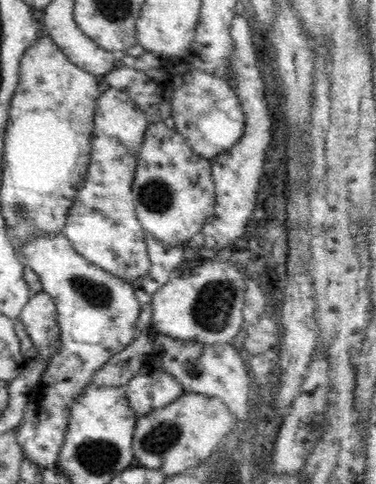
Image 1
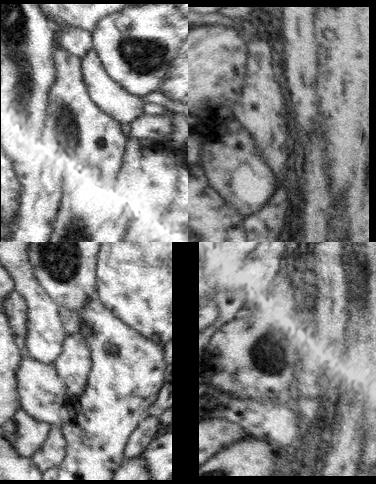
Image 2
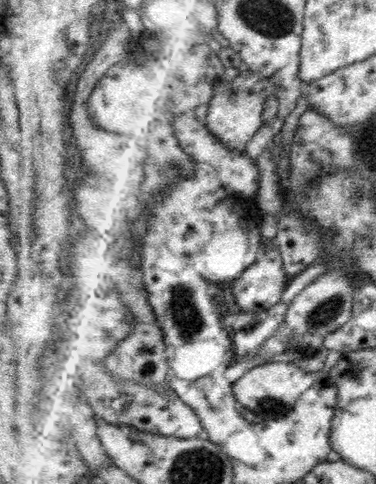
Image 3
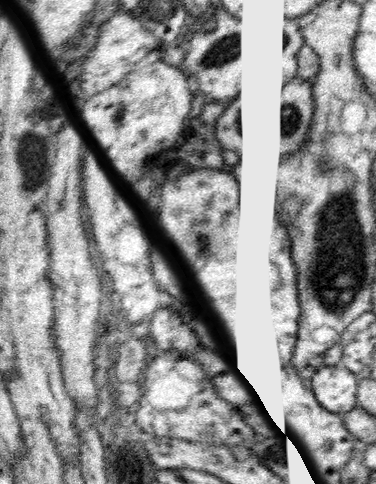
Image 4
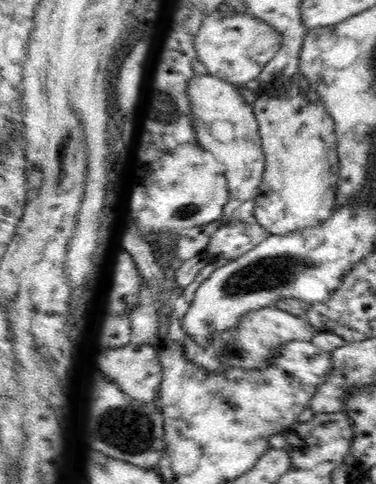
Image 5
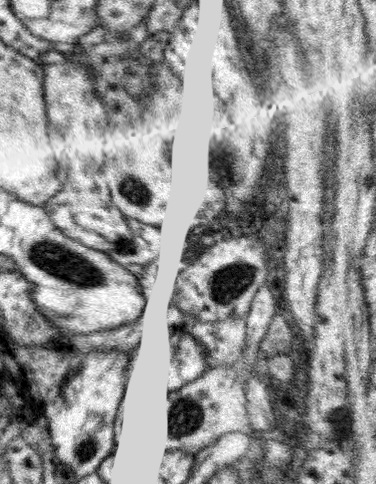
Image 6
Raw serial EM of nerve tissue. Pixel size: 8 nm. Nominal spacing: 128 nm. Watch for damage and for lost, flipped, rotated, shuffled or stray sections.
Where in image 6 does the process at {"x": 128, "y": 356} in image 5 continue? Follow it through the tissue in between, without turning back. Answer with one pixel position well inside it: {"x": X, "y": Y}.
{"x": 183, "y": 359}

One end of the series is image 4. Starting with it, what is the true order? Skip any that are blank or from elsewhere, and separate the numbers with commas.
4, 2, 1, 6, 5, 3

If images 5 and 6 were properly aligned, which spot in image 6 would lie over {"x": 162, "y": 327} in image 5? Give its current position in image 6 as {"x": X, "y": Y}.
{"x": 177, "y": 309}

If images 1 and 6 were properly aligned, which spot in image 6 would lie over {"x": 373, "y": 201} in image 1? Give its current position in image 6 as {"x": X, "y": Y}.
{"x": 375, "y": 190}

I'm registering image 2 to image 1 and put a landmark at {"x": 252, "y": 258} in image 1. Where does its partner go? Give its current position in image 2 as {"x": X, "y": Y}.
{"x": 289, "y": 289}

